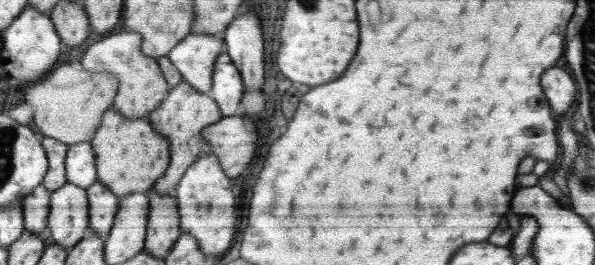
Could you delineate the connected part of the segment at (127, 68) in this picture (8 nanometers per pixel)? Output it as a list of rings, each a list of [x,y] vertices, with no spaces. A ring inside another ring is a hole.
[[[124,29],[117,34],[109,34],[103,40],[91,44],[83,56],[82,65],[87,70],[93,67],[103,68],[108,73],[113,73],[119,79],[118,91],[113,102],[113,109],[117,109],[123,117],[136,119],[148,116],[166,98],[169,83],[163,77],[158,59],[144,55],[141,52],[143,38],[135,31]]]

